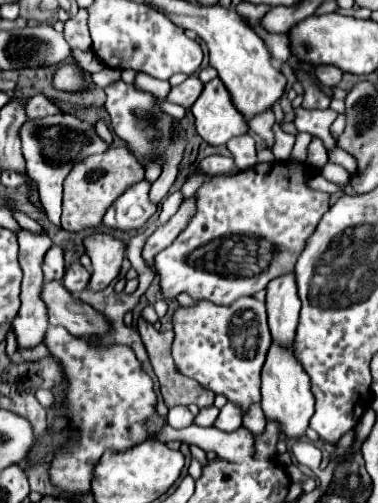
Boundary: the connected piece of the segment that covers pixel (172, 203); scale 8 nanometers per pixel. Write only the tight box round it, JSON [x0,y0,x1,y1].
[159,191,181,225]

